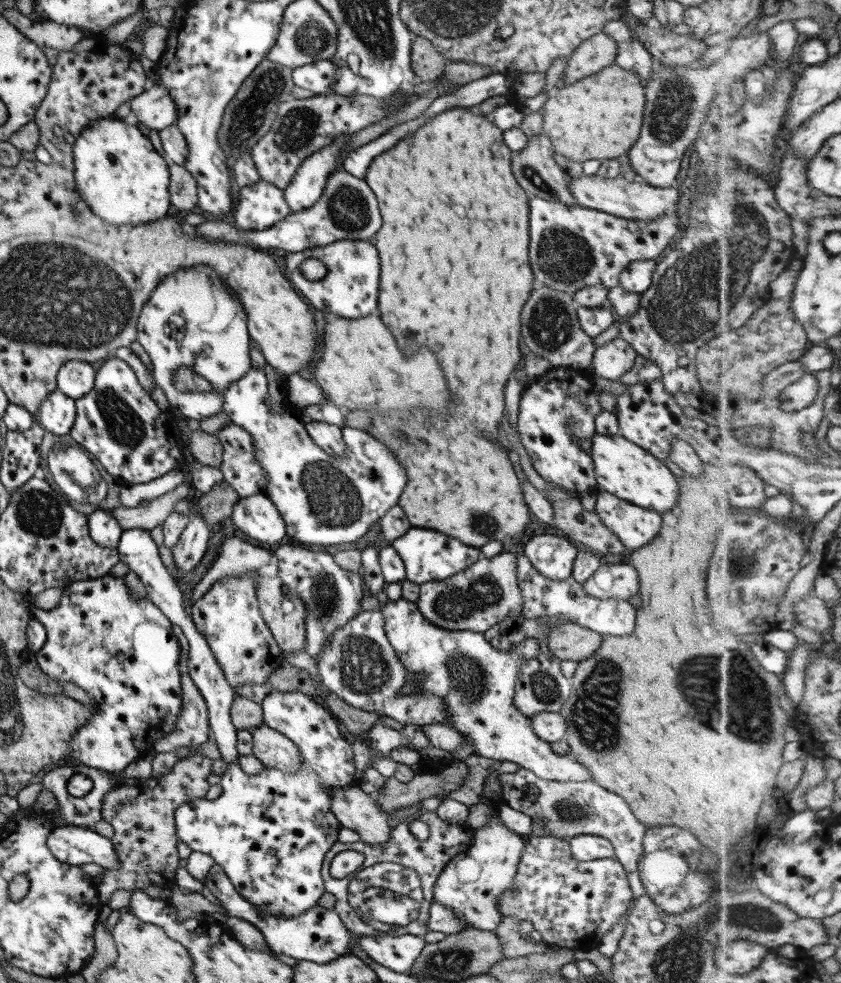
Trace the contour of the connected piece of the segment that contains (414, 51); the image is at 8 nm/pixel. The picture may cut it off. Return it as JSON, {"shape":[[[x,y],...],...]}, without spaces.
{"shape":[[[414,36],[410,44],[410,67],[419,81],[441,77],[446,62],[426,38]]]}

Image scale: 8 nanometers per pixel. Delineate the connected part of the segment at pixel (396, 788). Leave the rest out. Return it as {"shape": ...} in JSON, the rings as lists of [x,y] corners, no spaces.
{"shape":[[[452,760],[439,774],[413,776],[407,784],[387,777],[382,786],[383,792],[378,794],[375,801],[382,812],[390,814],[394,808],[409,807],[425,798],[446,795],[457,790],[469,774],[472,774],[472,770],[463,761]]]}

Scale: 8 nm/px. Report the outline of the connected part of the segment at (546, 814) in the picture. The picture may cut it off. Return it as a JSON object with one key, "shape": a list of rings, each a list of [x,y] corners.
{"shape":[[[519,768],[513,774],[497,776],[500,784],[501,796],[499,801],[517,812],[531,818],[531,832],[529,836],[549,835],[555,838],[568,839],[577,835],[595,835],[605,838],[613,848],[613,858],[624,868],[626,879],[632,890],[632,900],[628,904],[626,914],[620,916],[616,923],[602,935],[598,951],[599,954],[610,958],[616,951],[616,946],[624,929],[625,919],[632,906],[632,902],[644,894],[638,876],[637,865],[641,861],[642,838],[647,827],[639,822],[631,812],[627,803],[615,793],[607,792],[591,781],[556,782],[537,778],[530,771]]]}

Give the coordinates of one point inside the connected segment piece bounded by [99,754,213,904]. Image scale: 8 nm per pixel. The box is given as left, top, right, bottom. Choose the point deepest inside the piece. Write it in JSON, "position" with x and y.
{"position":[144,840]}

